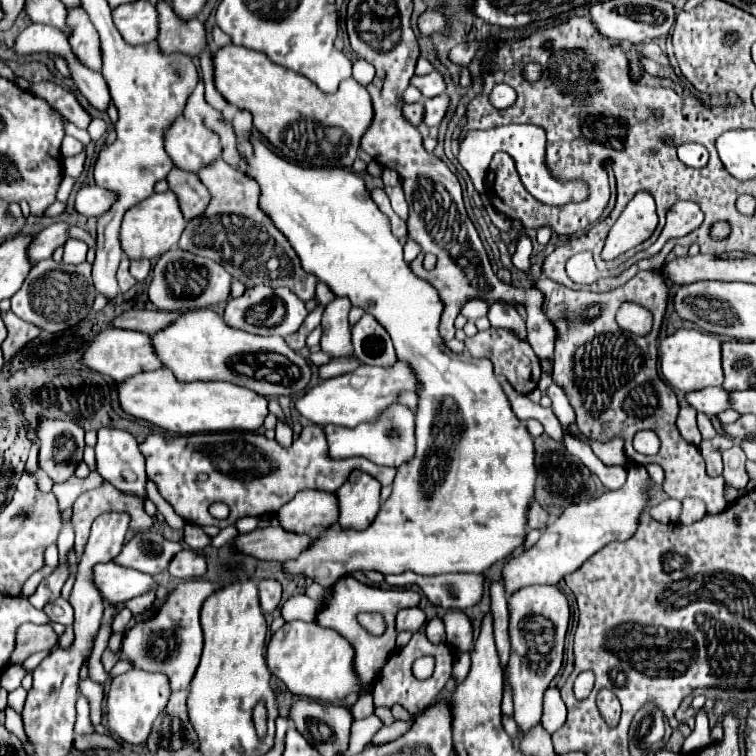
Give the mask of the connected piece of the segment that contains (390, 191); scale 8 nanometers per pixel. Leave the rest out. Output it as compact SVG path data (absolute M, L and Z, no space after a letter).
M397 185L397 187L385 187L385 193L391 199L393 211L405 221L407 219L407 203L405 203L405 195L403 195L401 185Z

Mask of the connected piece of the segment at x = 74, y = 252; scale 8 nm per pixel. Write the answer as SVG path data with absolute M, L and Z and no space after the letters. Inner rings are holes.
M69 239L65 243L65 253L63 253L63 261L65 263L81 263L85 261L87 255L87 245L79 239Z

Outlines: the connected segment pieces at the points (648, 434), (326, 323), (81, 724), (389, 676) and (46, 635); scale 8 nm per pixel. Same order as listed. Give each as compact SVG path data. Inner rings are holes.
M637 431L635 437L633 437L633 447L635 447L637 453L655 455L655 453L659 453L661 443L659 437L653 431Z
M335 297L325 311L323 311L323 337L321 337L321 351L331 355L331 359L341 359L341 357L351 357L353 347L351 347L351 327L347 321L351 309L351 301L343 297Z
M79 695L79 699L77 699L75 733L93 733L93 727L89 723L89 699L83 695Z
M417 631L411 641L397 649L391 657L391 661L387 663L387 667L381 671L379 679L373 683L371 687L371 695L373 695L373 703L375 707L387 707L391 709L393 705L401 705L403 709L407 709L411 715L417 715L421 713L429 703L433 703L433 697L437 697L441 693L441 689L447 685L447 681L452 677L453 669L453 651L447 649L445 643L431 643L423 631ZM423 655L431 655L435 659L435 673L431 675L431 679L425 679L425 681L417 681L413 675L411 675L411 663L417 659L417 657L423 657ZM439 661L443 661L445 665L439 667Z
M21 625L9 663L23 663L37 651L49 651L57 643L57 633L49 625Z

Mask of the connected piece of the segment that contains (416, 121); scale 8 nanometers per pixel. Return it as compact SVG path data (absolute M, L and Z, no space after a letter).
M423 103L403 105L403 117L407 117L415 127L421 125L421 119L423 119Z

